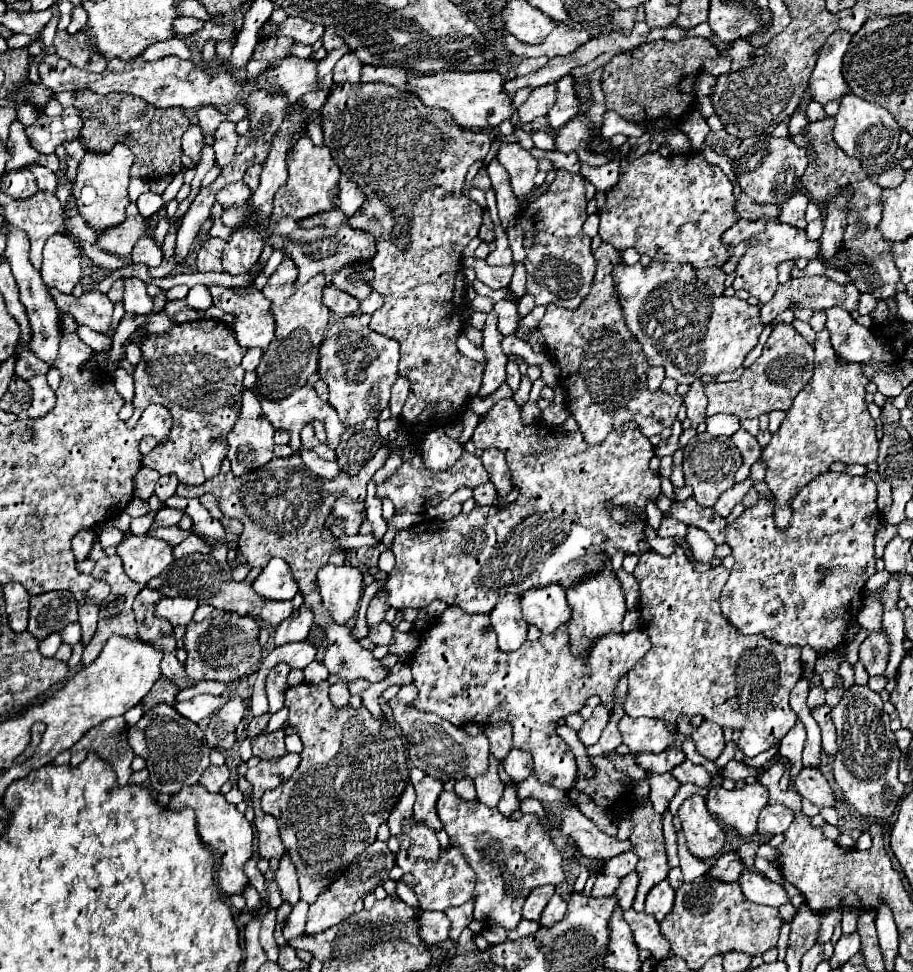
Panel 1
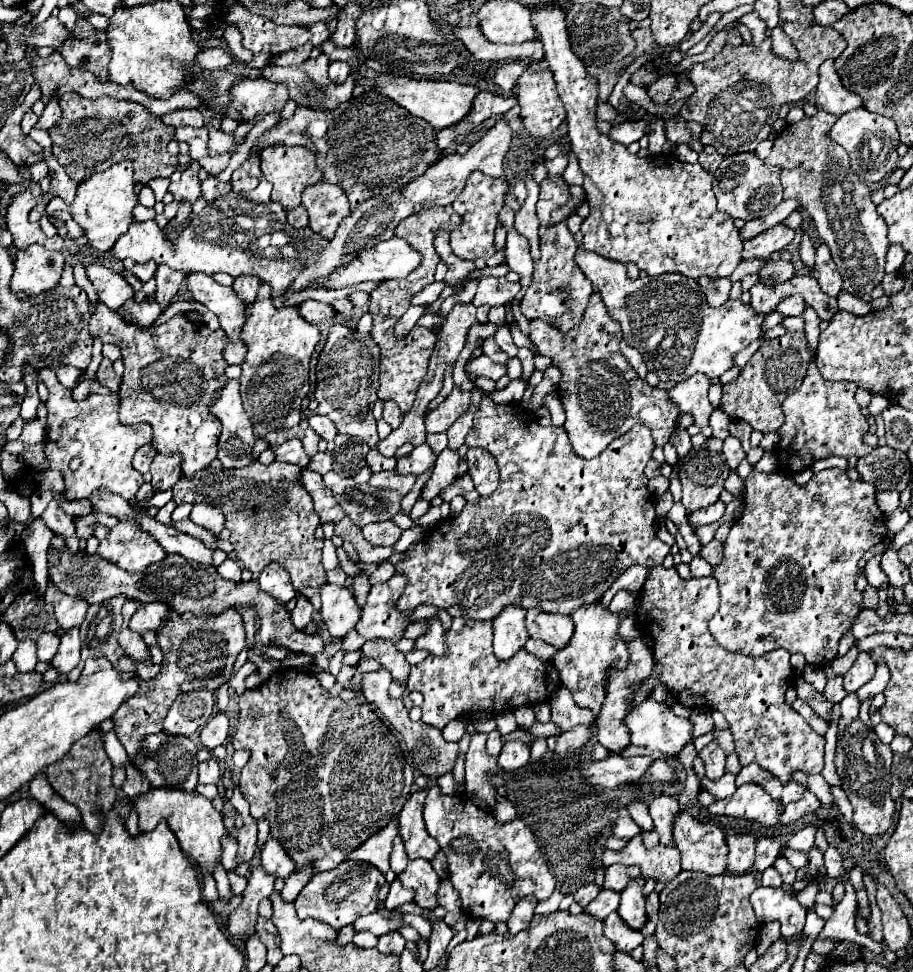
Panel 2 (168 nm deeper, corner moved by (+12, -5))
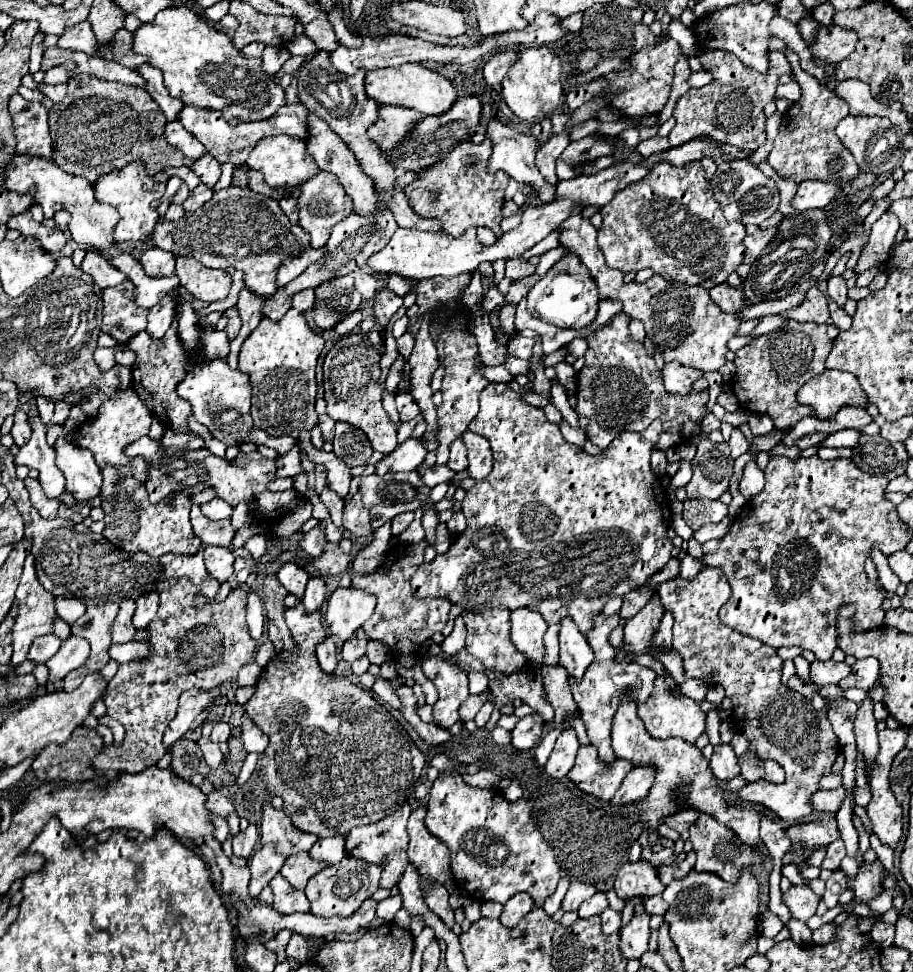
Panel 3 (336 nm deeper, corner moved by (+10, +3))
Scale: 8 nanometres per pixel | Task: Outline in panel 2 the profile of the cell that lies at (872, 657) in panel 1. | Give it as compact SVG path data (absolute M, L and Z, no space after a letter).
M862 651L854 661L854 665L844 675L844 689L858 691L864 683L868 683L874 677L874 669L876 669L876 663L872 661L870 653Z

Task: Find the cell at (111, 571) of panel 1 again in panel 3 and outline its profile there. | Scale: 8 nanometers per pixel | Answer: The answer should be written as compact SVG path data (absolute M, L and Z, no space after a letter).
M104 603L104 605L90 605L86 613L72 625L72 635L84 637L90 643L90 657L82 667L68 673L62 681L62 689L74 691L80 687L82 679L90 673L100 671L108 661L108 647L110 647L110 625L114 615L118 613L118 603Z

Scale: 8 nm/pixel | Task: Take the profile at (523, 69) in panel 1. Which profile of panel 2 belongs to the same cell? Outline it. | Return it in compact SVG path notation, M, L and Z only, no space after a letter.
M514 61L514 63L506 63L496 71L496 83L504 89L504 93L510 93L512 87L516 85L518 77L526 71L526 63L524 61Z

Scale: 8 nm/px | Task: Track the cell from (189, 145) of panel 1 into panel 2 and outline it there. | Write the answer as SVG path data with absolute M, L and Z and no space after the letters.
M190 159L190 165L182 169L182 177L176 183L170 183L168 191L174 195L176 201L188 199L194 203L200 197L200 181L198 181L200 165L196 165L196 159Z

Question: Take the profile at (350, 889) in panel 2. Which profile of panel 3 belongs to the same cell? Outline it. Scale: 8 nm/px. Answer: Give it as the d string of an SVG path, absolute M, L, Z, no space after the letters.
M346 855L340 863L320 871L314 875L308 885L306 885L306 897L310 901L310 913L316 917L350 917L372 893L378 889L378 879L380 879L382 869L378 865L366 865L364 861L354 861L354 857Z

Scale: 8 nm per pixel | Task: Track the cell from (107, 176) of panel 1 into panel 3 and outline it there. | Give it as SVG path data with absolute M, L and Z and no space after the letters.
M134 161L130 165L126 165L120 171L112 171L104 177L98 179L98 183L94 185L96 193L98 193L98 201L102 203L110 203L118 209L120 213L120 221L114 229L114 239L118 243L126 243L126 241L150 241L150 235L160 219L158 211L152 209L152 201L160 201L164 195L166 185L164 183L156 183L148 173L146 167L140 161Z

